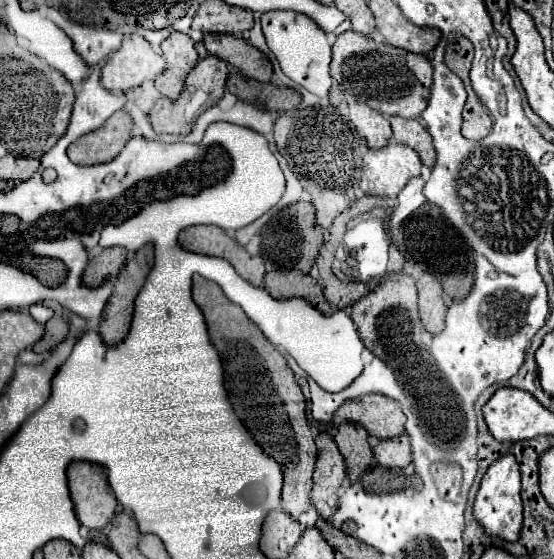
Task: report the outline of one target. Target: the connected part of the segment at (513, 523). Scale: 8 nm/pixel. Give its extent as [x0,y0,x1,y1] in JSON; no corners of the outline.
[473,455,523,541]

